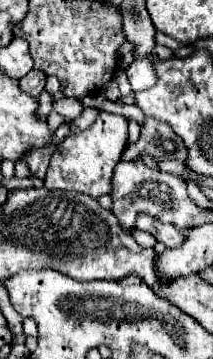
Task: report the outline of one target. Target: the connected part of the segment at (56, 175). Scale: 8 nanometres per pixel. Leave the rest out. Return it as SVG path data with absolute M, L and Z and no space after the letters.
M104 111L98 113L96 121L86 131L78 135L68 135L66 141L56 147L44 185L48 189L84 193L94 199L108 195L112 189L112 173L122 157L126 141L128 141L128 121L122 115L112 115Z

